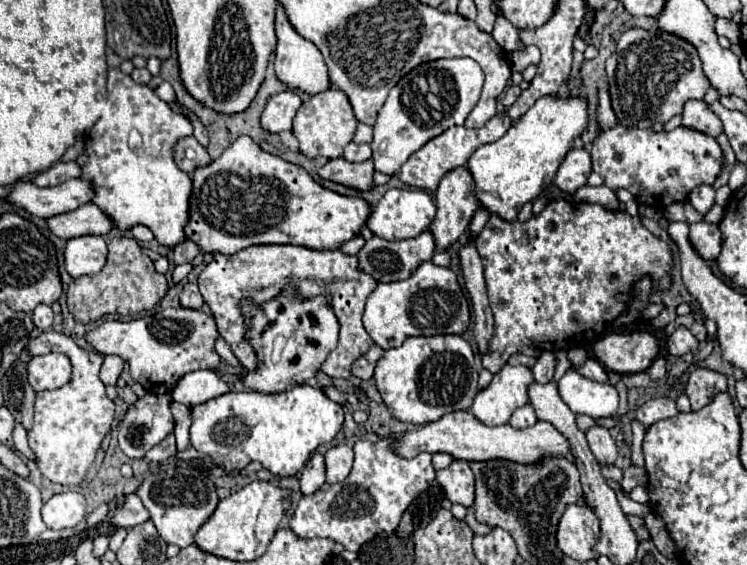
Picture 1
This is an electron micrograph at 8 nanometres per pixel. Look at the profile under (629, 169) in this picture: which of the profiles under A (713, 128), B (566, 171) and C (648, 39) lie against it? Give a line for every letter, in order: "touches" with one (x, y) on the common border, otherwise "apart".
A: touches (698, 131)
B: touches (590, 159)
C: touches (633, 127)

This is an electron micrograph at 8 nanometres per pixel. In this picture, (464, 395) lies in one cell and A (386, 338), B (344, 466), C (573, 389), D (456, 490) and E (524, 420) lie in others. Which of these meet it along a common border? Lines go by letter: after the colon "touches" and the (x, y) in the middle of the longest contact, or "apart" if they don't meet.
A: touches (424, 336)
B: apart
C: apart
D: apart
E: apart

